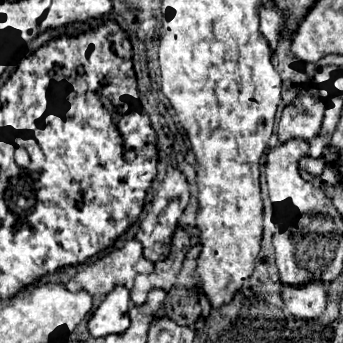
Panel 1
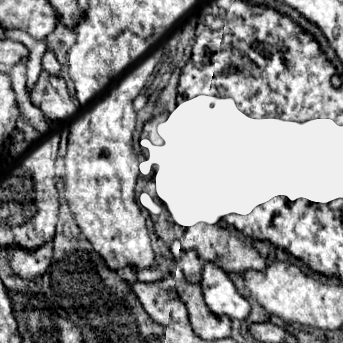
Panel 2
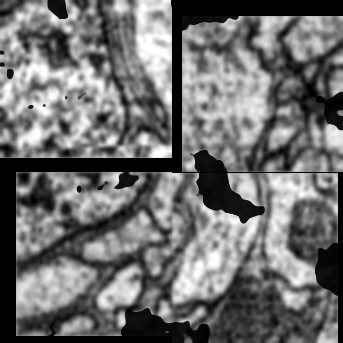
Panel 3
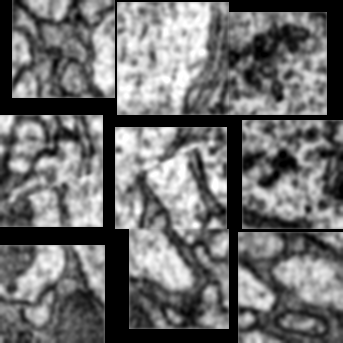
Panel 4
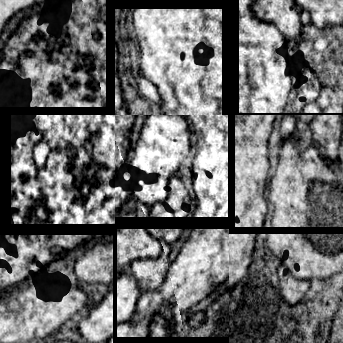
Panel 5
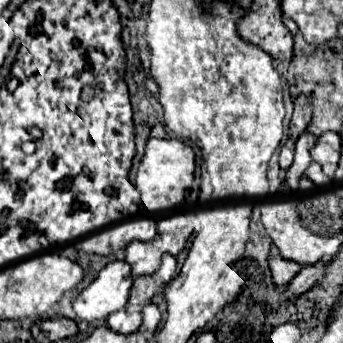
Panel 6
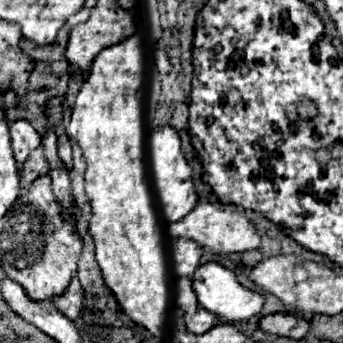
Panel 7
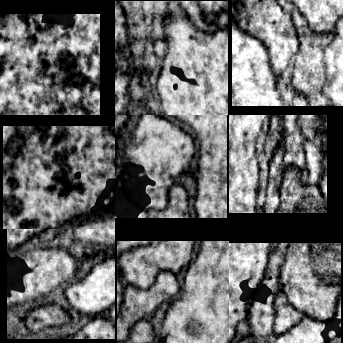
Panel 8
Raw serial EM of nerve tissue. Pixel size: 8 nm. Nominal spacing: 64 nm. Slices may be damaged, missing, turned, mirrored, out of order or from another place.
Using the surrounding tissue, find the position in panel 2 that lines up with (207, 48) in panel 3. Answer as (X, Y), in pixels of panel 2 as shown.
(133, 24)

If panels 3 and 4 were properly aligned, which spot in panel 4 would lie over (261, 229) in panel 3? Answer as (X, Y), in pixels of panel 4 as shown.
(62, 221)

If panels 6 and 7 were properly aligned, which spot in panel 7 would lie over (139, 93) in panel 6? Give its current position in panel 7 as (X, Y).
(178, 91)

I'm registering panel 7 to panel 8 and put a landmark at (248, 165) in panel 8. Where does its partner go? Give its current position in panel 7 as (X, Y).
(92, 181)

